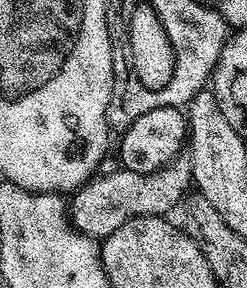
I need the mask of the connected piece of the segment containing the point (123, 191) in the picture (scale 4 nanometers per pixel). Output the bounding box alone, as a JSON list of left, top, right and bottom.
[71,154,193,236]

